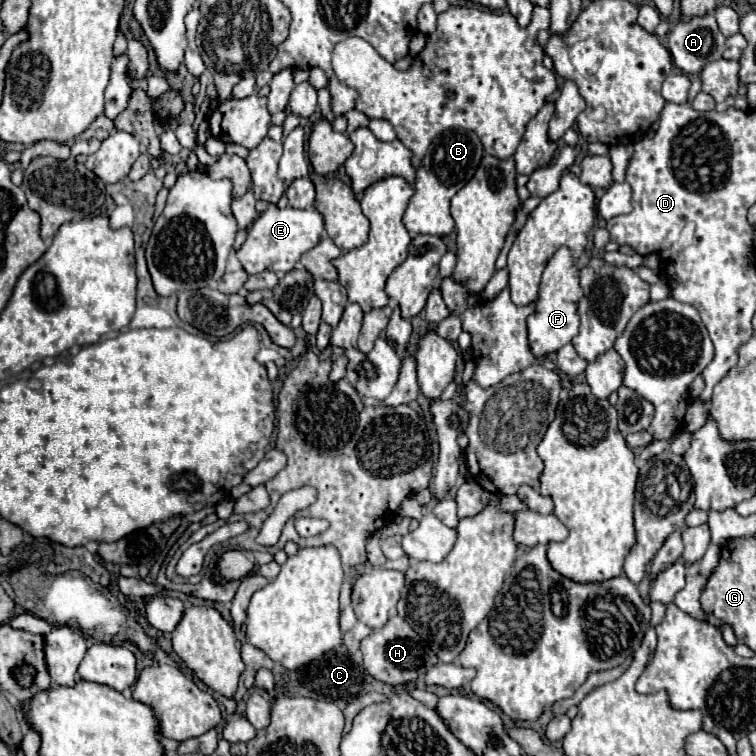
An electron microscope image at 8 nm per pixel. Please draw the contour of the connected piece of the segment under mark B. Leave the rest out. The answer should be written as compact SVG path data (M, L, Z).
M452 128L432 140L426 156L420 162L420 168L416 168L414 194L404 214L404 226L410 234L446 236L454 230L454 220L450 216L450 198L472 178L482 154L484 148L478 136L470 130Z

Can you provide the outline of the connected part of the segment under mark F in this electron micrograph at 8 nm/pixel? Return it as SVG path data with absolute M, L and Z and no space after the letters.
M562 246L546 264L540 282L540 294L536 300L536 310L528 316L528 338L530 348L536 356L556 352L578 334L580 328L578 302L580 302L580 266L576 264L572 252L566 246Z

